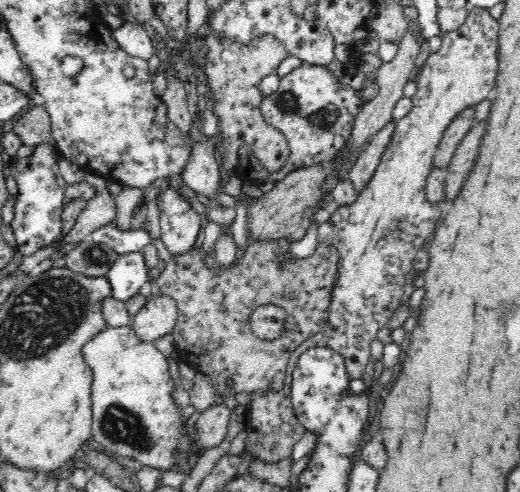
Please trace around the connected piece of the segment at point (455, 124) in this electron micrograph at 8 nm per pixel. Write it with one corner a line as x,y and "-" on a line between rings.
469,106
462,109
449,122
433,158
435,166
446,169
446,165
451,161
455,148
473,127
474,121
474,108

